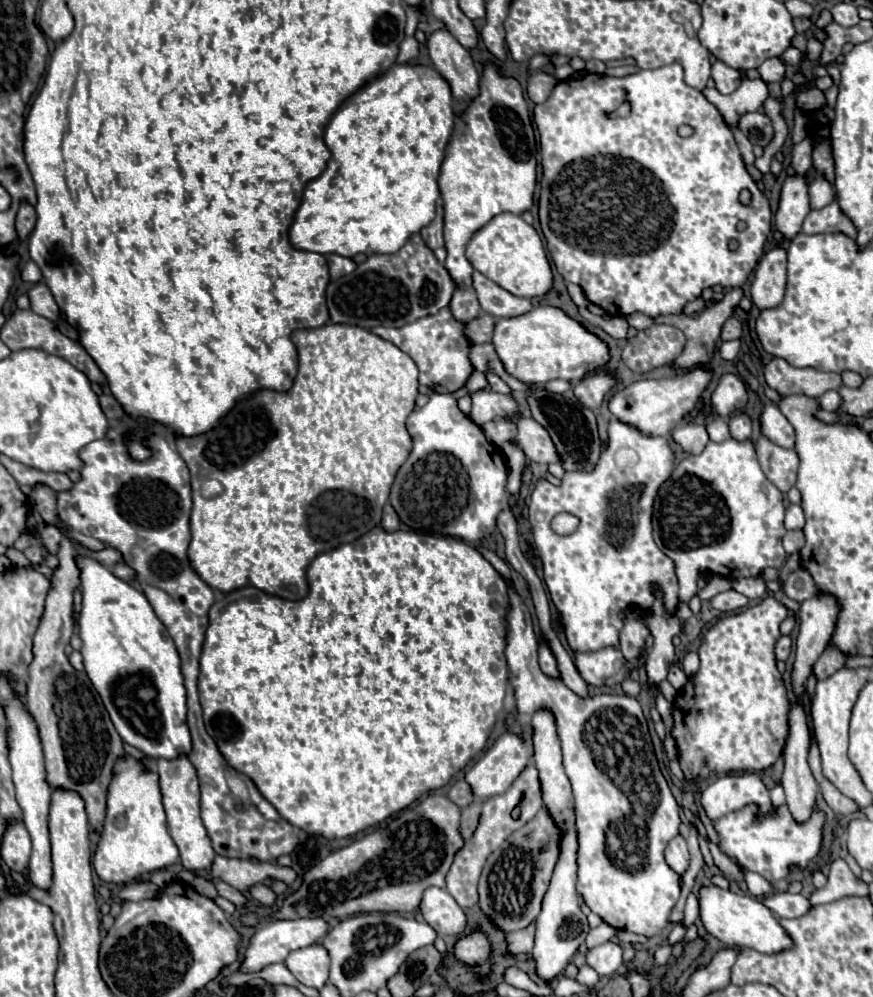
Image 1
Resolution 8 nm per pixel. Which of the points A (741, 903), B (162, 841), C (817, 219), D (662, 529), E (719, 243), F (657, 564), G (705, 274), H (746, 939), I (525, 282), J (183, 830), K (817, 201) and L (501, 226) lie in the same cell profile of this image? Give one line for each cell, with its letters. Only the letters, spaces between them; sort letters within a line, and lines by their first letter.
A H
B
C
D
E G
F
I L
J
K

